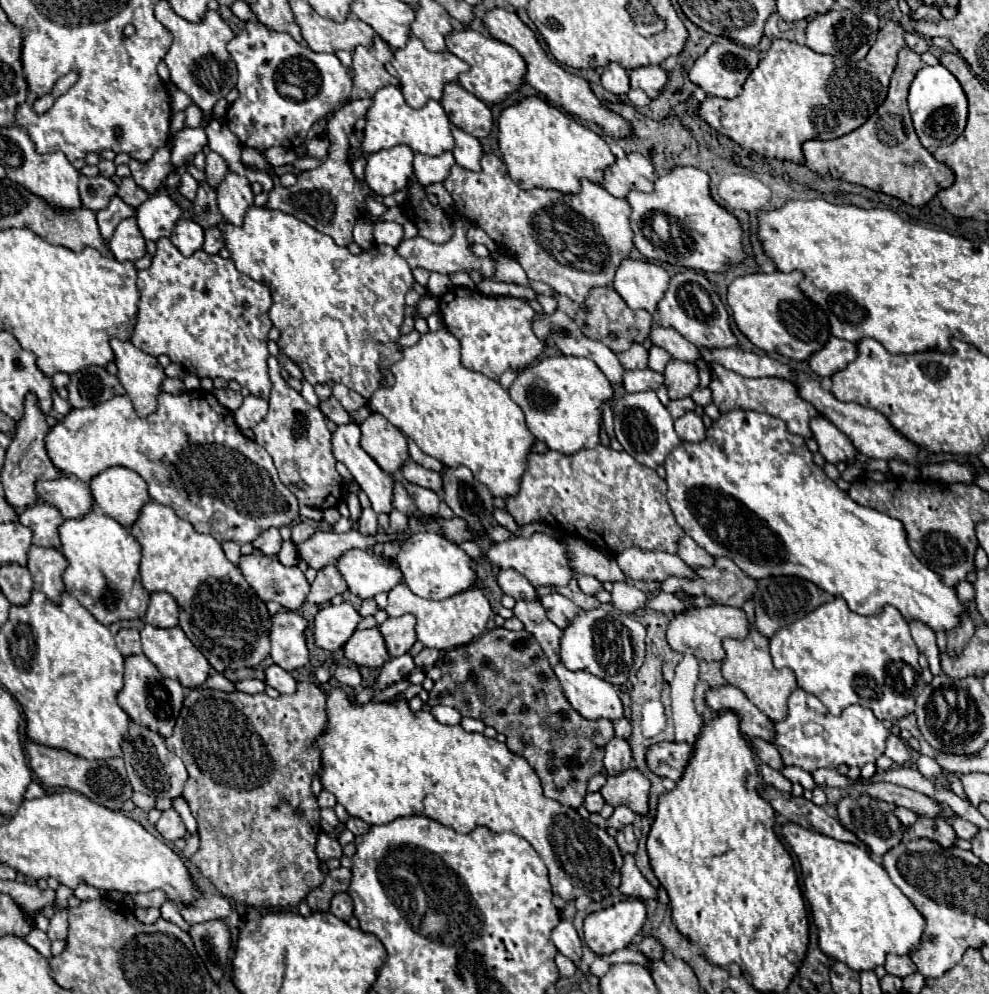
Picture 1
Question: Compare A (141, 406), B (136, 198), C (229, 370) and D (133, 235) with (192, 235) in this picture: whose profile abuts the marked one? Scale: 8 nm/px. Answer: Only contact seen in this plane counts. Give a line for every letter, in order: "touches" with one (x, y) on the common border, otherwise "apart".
A: apart
B: apart
C: touches (180, 250)
D: apart

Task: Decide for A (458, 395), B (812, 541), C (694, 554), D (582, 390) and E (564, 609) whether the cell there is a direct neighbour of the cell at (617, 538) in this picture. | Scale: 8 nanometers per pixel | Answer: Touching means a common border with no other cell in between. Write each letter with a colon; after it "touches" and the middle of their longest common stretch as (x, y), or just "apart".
A: touches (520, 477)
B: touches (671, 509)
C: touches (677, 543)
D: touches (575, 451)
E: apart

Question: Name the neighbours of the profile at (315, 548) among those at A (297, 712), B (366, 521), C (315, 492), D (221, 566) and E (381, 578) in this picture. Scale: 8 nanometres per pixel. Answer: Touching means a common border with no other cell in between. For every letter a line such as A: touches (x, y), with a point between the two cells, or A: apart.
A: apart
B: touches (367, 535)
C: apart
D: apart
E: touches (351, 549)

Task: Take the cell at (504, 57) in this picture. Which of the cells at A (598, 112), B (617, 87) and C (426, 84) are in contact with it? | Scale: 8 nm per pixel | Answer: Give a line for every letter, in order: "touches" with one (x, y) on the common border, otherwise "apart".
A: touches (514, 49)
B: apart
C: touches (460, 59)

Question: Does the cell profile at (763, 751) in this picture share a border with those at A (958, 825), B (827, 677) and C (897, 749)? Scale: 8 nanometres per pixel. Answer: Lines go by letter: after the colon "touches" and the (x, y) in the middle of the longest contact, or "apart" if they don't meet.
A: apart
B: apart
C: apart

